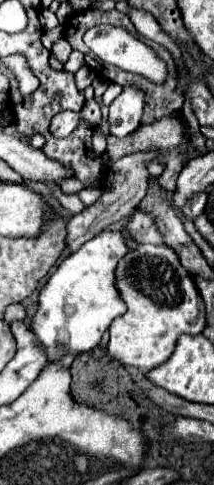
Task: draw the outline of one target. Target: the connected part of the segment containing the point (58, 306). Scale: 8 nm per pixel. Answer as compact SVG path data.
M106 229L78 251L68 255L40 289L40 307L32 317L32 331L44 345L50 361L60 361L66 353L94 349L110 323L126 313L126 303L116 289L118 261L128 253L128 237L122 231Z

